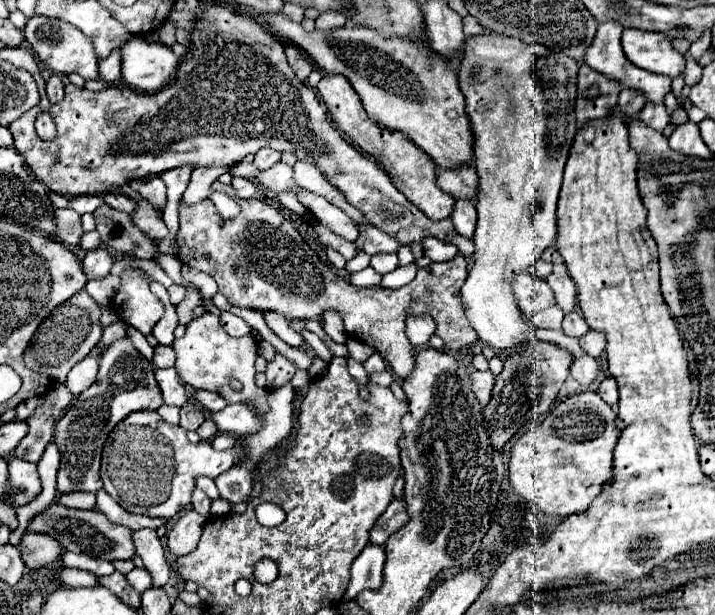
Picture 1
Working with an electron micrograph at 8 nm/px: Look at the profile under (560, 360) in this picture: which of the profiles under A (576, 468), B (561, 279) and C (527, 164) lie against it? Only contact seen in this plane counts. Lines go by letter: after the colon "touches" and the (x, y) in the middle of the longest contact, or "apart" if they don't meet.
A: touches (548, 411)
B: apart
C: touches (521, 344)

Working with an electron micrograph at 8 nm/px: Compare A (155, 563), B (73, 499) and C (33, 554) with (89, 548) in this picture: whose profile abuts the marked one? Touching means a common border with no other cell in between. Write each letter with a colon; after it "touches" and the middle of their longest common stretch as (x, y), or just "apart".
A: touches (133, 542)
B: touches (76, 508)
C: touches (51, 535)

